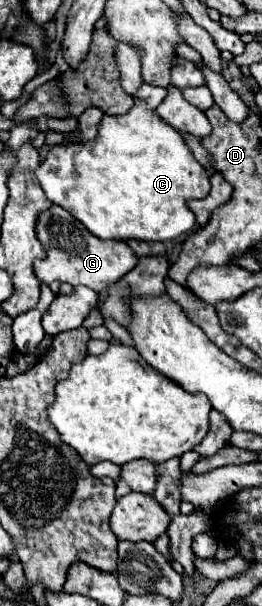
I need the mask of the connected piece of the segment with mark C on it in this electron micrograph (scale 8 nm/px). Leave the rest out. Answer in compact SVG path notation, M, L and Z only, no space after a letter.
M143 84L139 88L135 106L123 116L105 116L99 126L95 142L81 146L55 146L41 168L37 168L37 180L45 196L57 206L75 216L91 234L101 240L147 240L167 242L191 232L197 224L195 214L187 208L187 200L207 196L211 184L207 170L193 158L191 150L179 136L179 132L167 126L159 116L151 114L167 96L167 88Z

